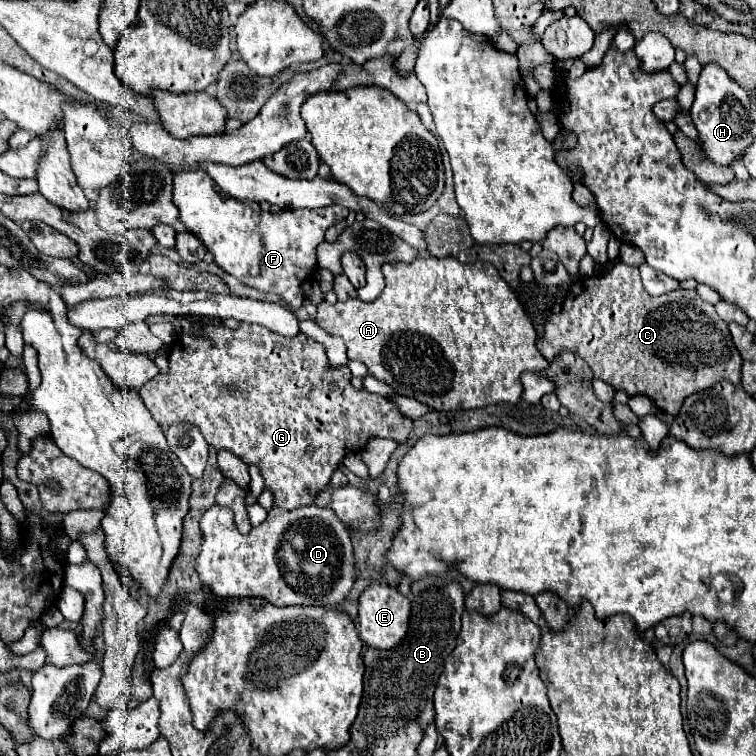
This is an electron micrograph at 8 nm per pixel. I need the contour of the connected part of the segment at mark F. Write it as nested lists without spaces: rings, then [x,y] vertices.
[[[183,170],[173,176],[173,204],[179,208],[179,222],[195,234],[203,246],[213,254],[213,260],[219,268],[223,268],[227,274],[235,276],[241,284],[257,288],[261,292],[273,292],[285,300],[285,304],[295,312],[303,306],[301,296],[301,284],[303,280],[311,278],[311,274],[317,268],[315,260],[315,248],[325,240],[325,232],[331,224],[337,224],[339,220],[347,218],[349,210],[343,206],[325,206],[325,208],[299,208],[299,210],[281,210],[277,214],[265,212],[259,208],[257,202],[237,200],[229,194],[219,192],[215,186],[215,180],[205,170]]]

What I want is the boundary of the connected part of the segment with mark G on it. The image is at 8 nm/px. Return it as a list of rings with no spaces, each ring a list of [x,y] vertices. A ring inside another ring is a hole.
[[[207,324],[205,330],[215,344],[179,334],[169,354],[169,372],[147,382],[139,394],[161,428],[187,420],[201,430],[213,448],[225,448],[243,462],[257,464],[267,488],[273,490],[275,506],[293,510],[313,504],[315,492],[329,484],[331,474],[341,466],[343,458],[349,452],[363,450],[369,438],[391,438],[399,444],[407,440],[413,422],[383,396],[355,390],[349,368],[331,366],[325,348],[313,338],[305,334],[283,338],[253,324],[241,324],[237,330]]]

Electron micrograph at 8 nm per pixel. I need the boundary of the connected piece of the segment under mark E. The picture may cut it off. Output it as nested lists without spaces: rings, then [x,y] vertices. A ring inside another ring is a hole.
[[[371,584],[359,596],[359,636],[367,646],[377,650],[391,650],[399,646],[403,634],[407,634],[411,618],[411,602],[397,592],[397,588],[389,584]]]

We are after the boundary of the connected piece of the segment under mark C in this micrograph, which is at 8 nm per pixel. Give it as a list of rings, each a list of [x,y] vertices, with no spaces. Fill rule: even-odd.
[[[623,262],[611,266],[611,270],[605,274],[577,278],[569,286],[561,316],[551,316],[547,320],[545,334],[537,342],[537,348],[549,362],[557,356],[557,352],[573,350],[589,364],[595,378],[613,388],[625,390],[629,396],[643,394],[653,400],[659,410],[671,416],[677,416],[683,400],[695,392],[703,392],[721,380],[727,380],[735,386],[741,382],[743,360],[731,342],[727,322],[717,316],[713,304],[703,302],[695,290],[681,288],[653,298],[647,294],[647,290],[643,290],[639,268]]]

